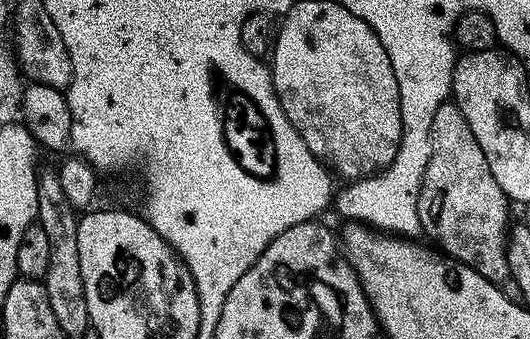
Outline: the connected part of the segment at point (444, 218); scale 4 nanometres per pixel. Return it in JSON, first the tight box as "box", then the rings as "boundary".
{"box":[416,100,510,284],"boundary":[[[449,100],[434,118],[432,155],[416,200],[420,228],[440,241],[439,249],[456,262],[473,266],[482,276],[500,284],[509,277],[506,229],[510,199],[502,192],[487,164],[486,156],[471,131],[464,113]]]}

